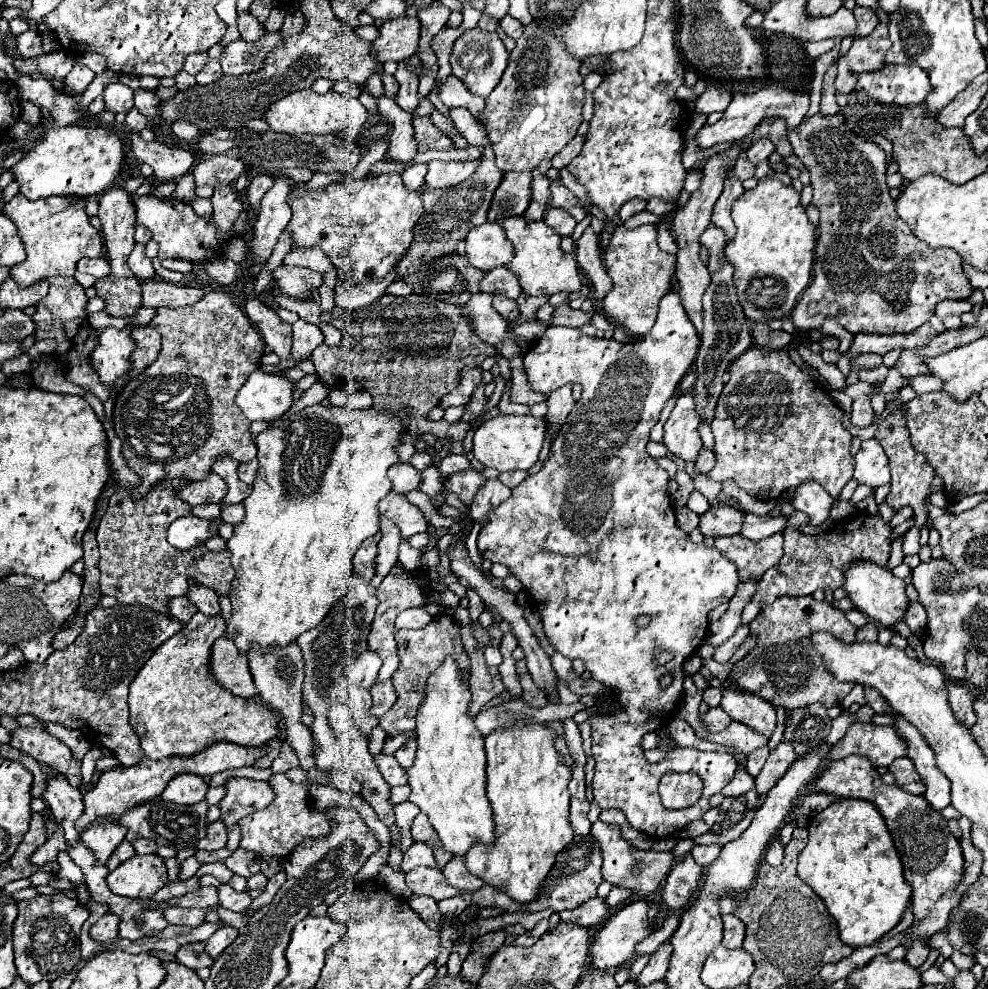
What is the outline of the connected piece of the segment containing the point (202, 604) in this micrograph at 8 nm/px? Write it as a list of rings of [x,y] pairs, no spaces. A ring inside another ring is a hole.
[[[189,583],[187,599],[191,599],[191,603],[195,603],[195,607],[205,615],[217,615],[219,613],[217,593],[207,589],[207,587],[195,587],[195,583]]]

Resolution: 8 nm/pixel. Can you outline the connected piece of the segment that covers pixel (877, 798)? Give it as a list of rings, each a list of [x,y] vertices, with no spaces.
[[[851,755],[843,761],[831,763],[815,781],[813,791],[829,791],[837,797],[855,797],[871,801],[879,813],[885,817],[885,823],[893,835],[895,847],[899,851],[903,863],[905,881],[913,887],[909,911],[913,913],[913,923],[921,923],[933,905],[947,895],[947,891],[955,889],[961,883],[965,871],[965,859],[959,845],[959,839],[949,831],[947,821],[939,811],[931,809],[931,805],[921,797],[903,791],[897,785],[887,785],[881,781],[881,775],[863,755]]]

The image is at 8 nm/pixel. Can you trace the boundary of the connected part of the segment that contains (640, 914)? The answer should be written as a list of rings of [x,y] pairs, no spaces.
[[[633,901],[633,903],[625,905],[623,909],[619,909],[603,925],[603,929],[595,933],[593,943],[591,943],[591,963],[595,967],[605,969],[605,967],[619,967],[619,965],[627,963],[629,959],[633,959],[637,943],[641,943],[643,939],[647,939],[655,931],[655,923],[651,923],[647,919],[647,911],[649,911],[649,905],[645,901]]]

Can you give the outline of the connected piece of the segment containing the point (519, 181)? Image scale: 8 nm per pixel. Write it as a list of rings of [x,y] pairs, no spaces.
[[[531,171],[525,173],[505,173],[499,187],[495,189],[489,215],[491,223],[501,223],[505,217],[523,215],[529,203],[529,185],[531,185]]]

